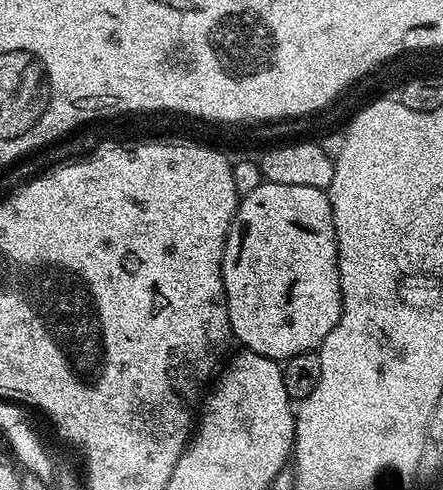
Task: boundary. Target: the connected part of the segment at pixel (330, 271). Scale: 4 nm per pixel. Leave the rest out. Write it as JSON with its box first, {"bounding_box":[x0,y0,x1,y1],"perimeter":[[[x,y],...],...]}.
{"bounding_box":[222,182,342,362],"perimeter":[[[269,182],[258,184],[252,191],[245,193],[238,201],[238,209],[233,222],[230,223],[230,232],[226,235],[226,248],[222,251],[222,281],[226,291],[226,305],[233,339],[237,343],[240,342],[239,345],[243,349],[250,349],[277,362],[285,362],[291,356],[317,349],[322,339],[338,325],[342,313],[342,287],[338,277],[338,243],[334,237],[334,219],[329,195],[323,189],[312,186],[284,186]]]}

